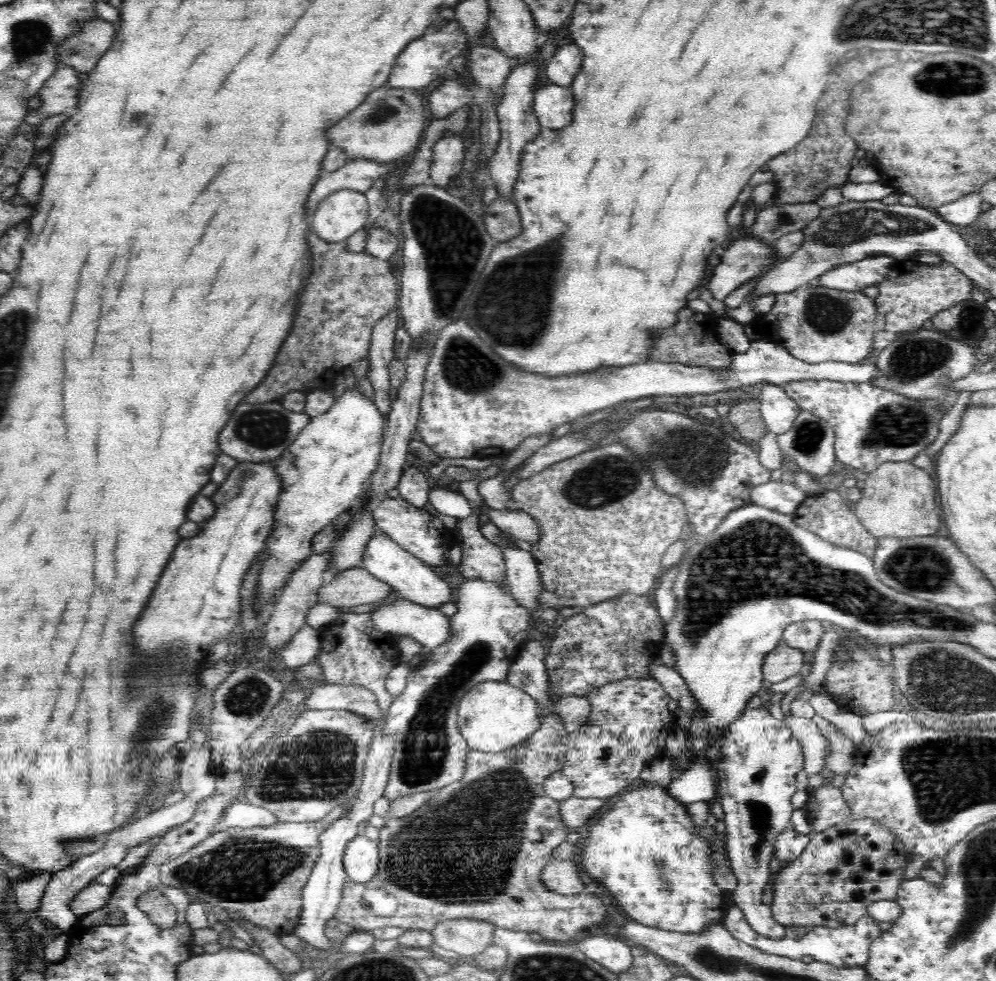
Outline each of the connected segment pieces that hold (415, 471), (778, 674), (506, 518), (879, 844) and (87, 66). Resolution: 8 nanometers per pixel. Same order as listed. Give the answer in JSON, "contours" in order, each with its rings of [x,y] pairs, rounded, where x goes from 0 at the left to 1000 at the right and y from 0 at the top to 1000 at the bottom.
{"contours":[[[[410,475],[405,479],[405,484],[400,490],[399,498],[404,509],[416,515],[416,517],[426,518],[431,512],[432,494],[431,486],[420,477]]],[[[783,653],[783,656],[767,670],[765,687],[767,693],[776,697],[801,687],[805,683],[806,677],[807,666],[803,662],[791,659],[787,653]]],[[[485,512],[481,517],[484,530],[496,533],[502,540],[515,544],[523,556],[530,557],[542,550],[542,535],[533,524],[522,519],[498,520]]],[[[852,834],[849,837],[842,838],[837,842],[831,843],[829,846],[825,848],[819,849],[816,848],[813,851],[812,859],[809,861],[809,864],[806,866],[806,870],[799,875],[799,877],[791,878],[789,883],[784,885],[778,891],[777,897],[774,897],[772,904],[776,906],[776,917],[775,920],[772,922],[775,934],[777,935],[778,940],[781,942],[785,942],[788,945],[790,944],[826,944],[831,946],[841,946],[842,944],[849,944],[857,942],[862,938],[863,935],[866,935],[867,930],[870,928],[871,924],[876,922],[876,919],[882,918],[898,918],[902,907],[904,905],[904,901],[907,896],[904,894],[905,891],[905,877],[908,875],[912,875],[913,873],[908,866],[908,859],[904,856],[901,856],[896,850],[892,843],[888,843],[888,841],[884,841],[882,839],[882,835],[878,834],[862,834],[855,835]]],[[[92,19],[75,36],[68,38],[57,55],[60,67],[68,67],[78,74],[88,74],[106,55],[116,29],[106,20]]]]}

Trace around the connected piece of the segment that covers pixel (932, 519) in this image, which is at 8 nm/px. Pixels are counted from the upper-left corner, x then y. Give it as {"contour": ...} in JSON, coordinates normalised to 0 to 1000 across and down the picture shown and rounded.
{"contour":[[[915,470],[887,471],[867,485],[864,509],[854,514],[867,538],[881,549],[887,546],[916,548],[941,544],[947,532],[940,516],[940,493],[936,484]]]}

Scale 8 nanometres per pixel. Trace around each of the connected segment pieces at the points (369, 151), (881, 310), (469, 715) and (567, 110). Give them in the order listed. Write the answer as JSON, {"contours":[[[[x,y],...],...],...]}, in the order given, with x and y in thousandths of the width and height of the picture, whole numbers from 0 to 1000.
{"contours":[[[[382,90],[369,96],[369,100],[359,110],[355,110],[351,116],[347,116],[339,128],[331,133],[331,141],[337,149],[345,153],[353,162],[369,162],[378,165],[395,165],[398,162],[410,157],[412,153],[421,149],[426,141],[428,124],[426,123],[426,110],[424,100],[416,96],[416,92],[396,90]]],[[[912,263],[897,264],[890,283],[881,292],[883,300],[879,304],[881,323],[877,345],[877,355],[880,359],[894,353],[904,340],[920,338],[932,331],[938,320],[975,305],[980,290],[956,268],[948,266],[942,271],[936,271],[920,263]]],[[[488,694],[476,699],[460,720],[460,742],[468,753],[471,765],[482,767],[506,767],[528,752],[534,750],[542,742],[543,725],[541,718],[528,705],[506,695]]],[[[558,86],[538,92],[536,117],[540,119],[543,130],[564,130],[574,124],[574,110],[577,104],[574,96],[574,90]]]]}

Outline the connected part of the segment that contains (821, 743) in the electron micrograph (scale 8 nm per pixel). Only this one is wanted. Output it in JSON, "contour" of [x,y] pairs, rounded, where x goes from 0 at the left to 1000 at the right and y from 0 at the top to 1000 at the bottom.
{"contour":[[[793,729],[788,730],[788,735],[805,761],[806,784],[810,791],[823,789],[823,785],[828,783],[828,773],[832,768],[832,756],[826,746],[821,744],[819,737],[813,732]]]}

